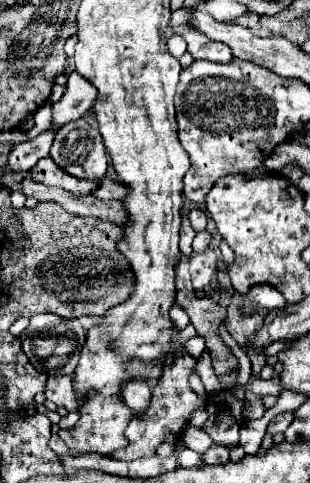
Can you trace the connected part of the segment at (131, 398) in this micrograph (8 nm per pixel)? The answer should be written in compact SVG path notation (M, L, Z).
M135 379L135 381L127 381L121 389L123 389L121 391L123 401L133 411L133 415L145 413L145 407L151 403L151 389L149 389L149 385Z

